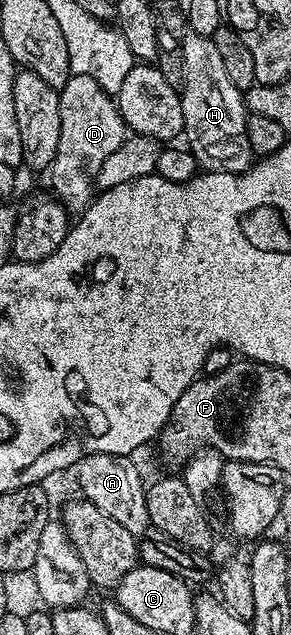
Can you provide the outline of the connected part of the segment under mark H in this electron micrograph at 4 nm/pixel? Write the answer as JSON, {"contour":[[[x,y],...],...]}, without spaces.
{"contour":[[[187,32],[182,36],[182,84],[180,87],[182,95],[182,111],[184,112],[185,145],[194,154],[197,165],[206,172],[224,172],[225,174],[242,174],[250,169],[252,155],[248,136],[246,135],[246,119],[248,111],[243,98],[243,91],[228,80],[228,71],[225,70],[220,60],[220,52],[216,52],[216,44],[213,37],[193,34]]]}

